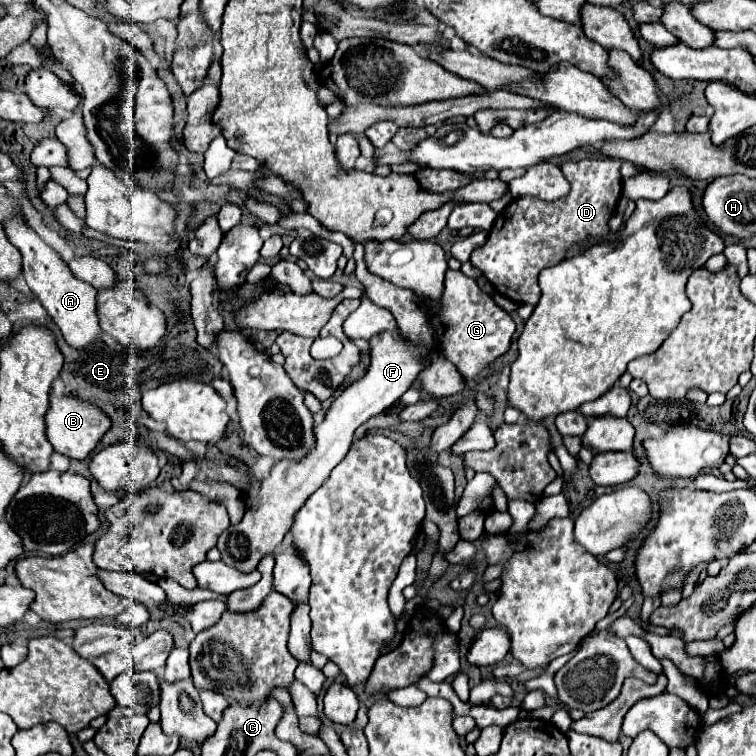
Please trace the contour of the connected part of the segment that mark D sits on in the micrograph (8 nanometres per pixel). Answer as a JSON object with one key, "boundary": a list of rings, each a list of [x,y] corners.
{"boundary":[[[583,159],[561,165],[571,183],[567,197],[541,201],[537,197],[513,199],[495,219],[485,245],[473,251],[471,263],[493,283],[495,291],[515,303],[537,305],[537,275],[541,269],[563,261],[565,251],[587,237],[605,237],[609,217],[617,211],[621,199],[621,161],[619,159]]]}

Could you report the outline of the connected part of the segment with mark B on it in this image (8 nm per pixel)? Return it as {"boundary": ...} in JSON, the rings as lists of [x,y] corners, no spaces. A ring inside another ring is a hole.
{"boundary":[[[51,393],[51,405],[45,413],[45,427],[45,435],[57,453],[63,453],[71,459],[85,459],[97,447],[103,433],[111,427],[111,419],[89,401],[67,395],[57,397]]]}

